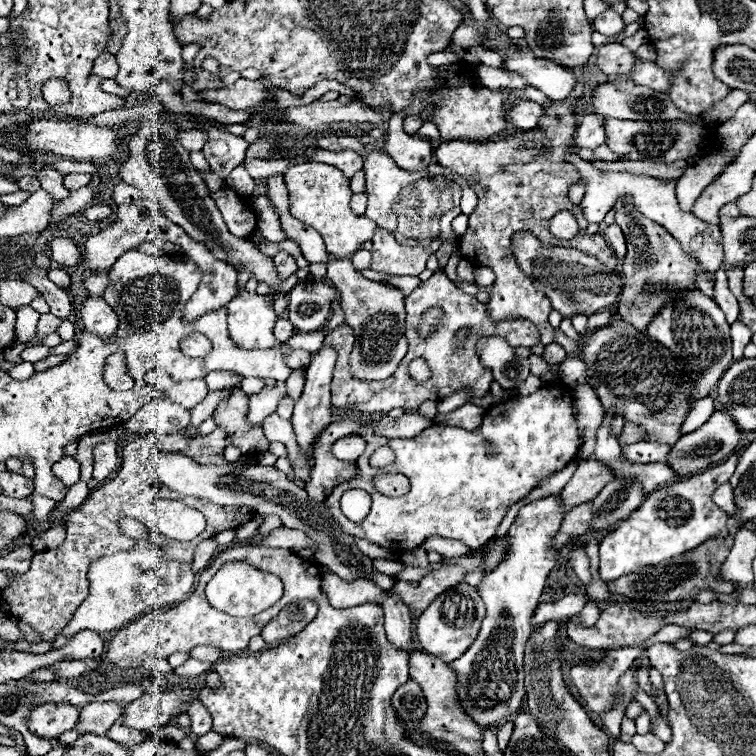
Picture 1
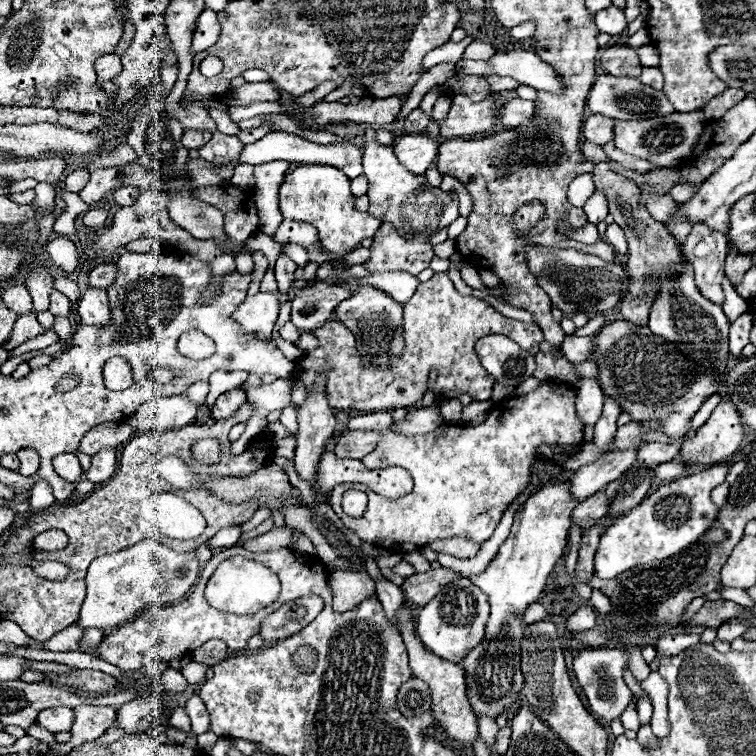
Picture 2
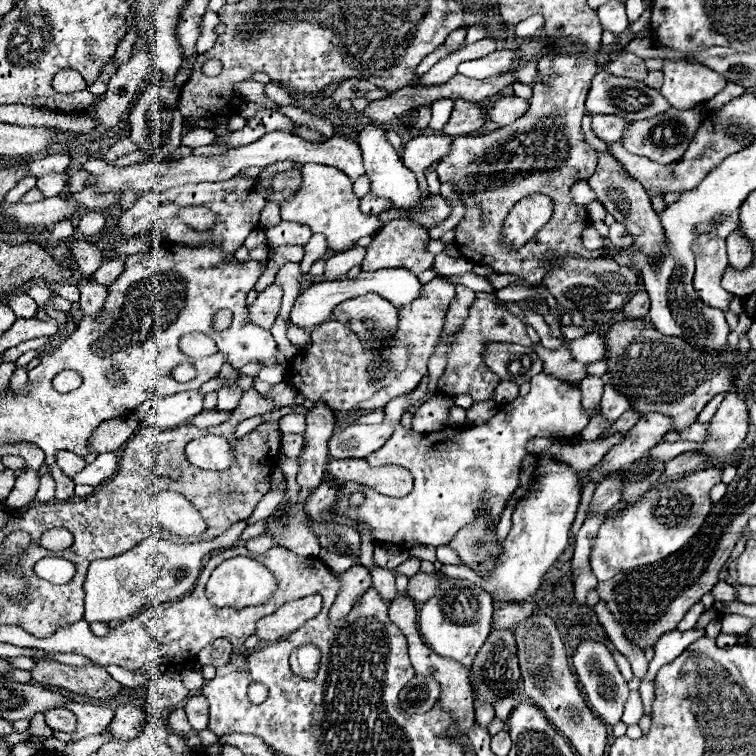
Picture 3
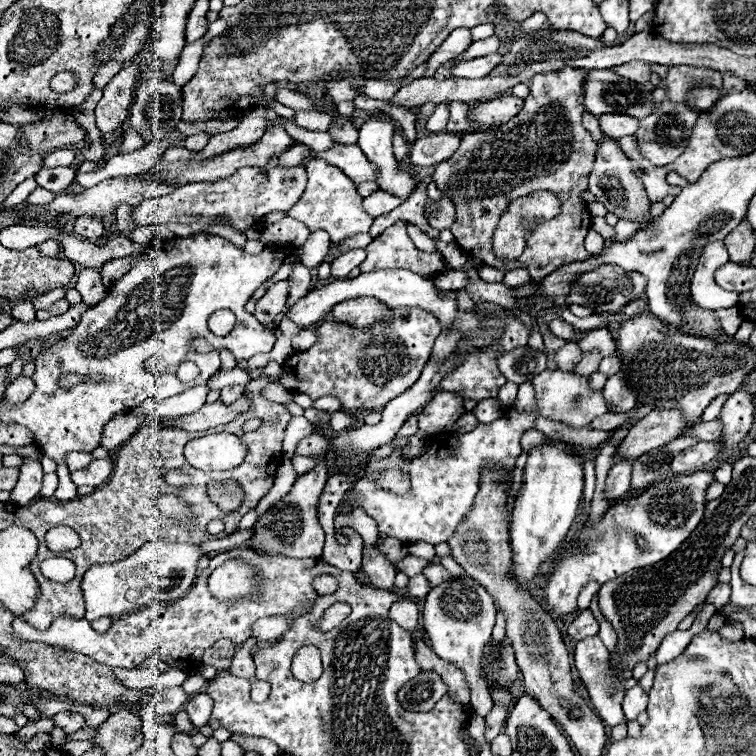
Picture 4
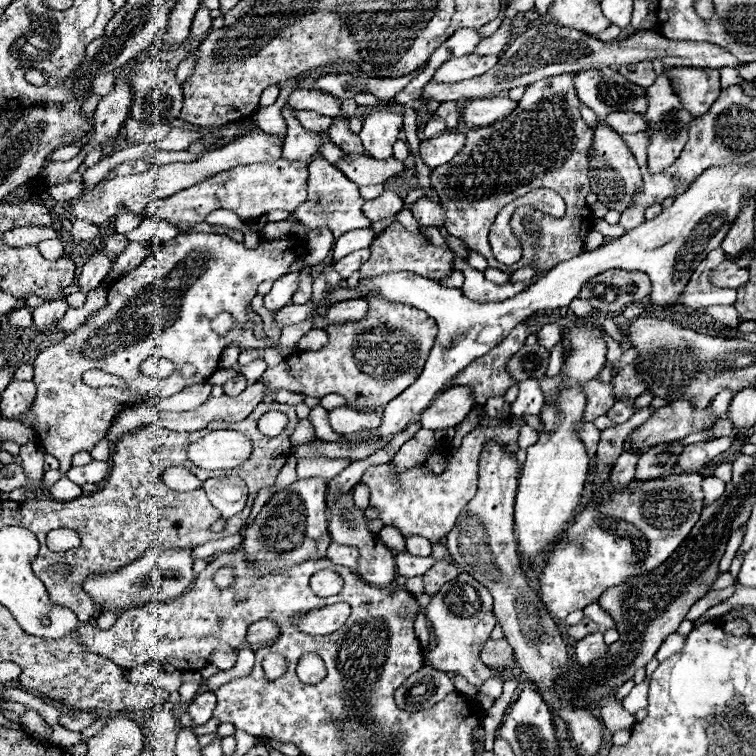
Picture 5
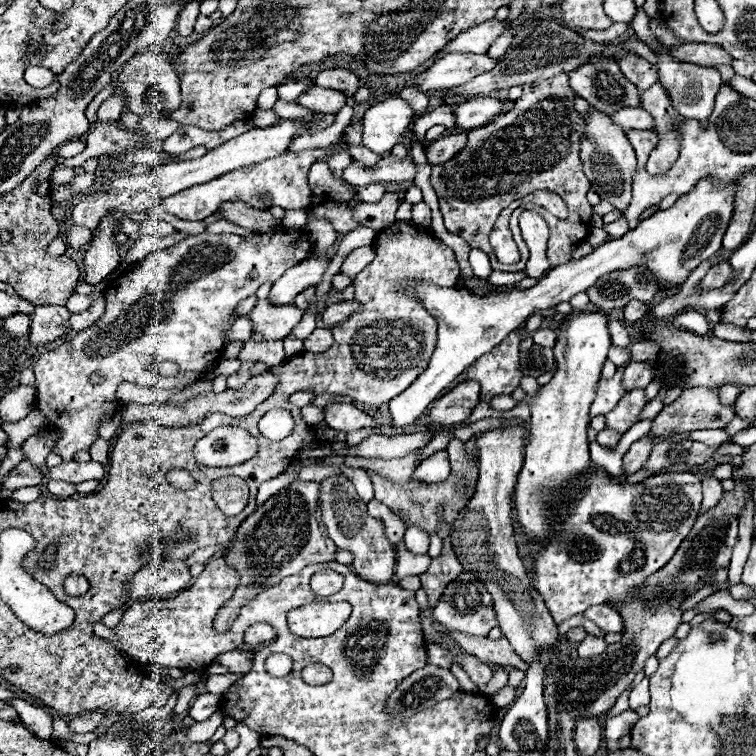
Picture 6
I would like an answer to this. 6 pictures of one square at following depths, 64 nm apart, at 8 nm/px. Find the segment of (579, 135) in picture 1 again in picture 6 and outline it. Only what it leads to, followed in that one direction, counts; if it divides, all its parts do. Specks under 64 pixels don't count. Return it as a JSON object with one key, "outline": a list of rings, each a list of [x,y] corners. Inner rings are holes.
{"outline":[[[636,106],[636,108],[622,108],[622,112],[616,112],[612,114],[612,120],[616,124],[620,124],[624,130],[648,130],[648,128],[654,128],[654,118],[642,108],[642,106]]]}

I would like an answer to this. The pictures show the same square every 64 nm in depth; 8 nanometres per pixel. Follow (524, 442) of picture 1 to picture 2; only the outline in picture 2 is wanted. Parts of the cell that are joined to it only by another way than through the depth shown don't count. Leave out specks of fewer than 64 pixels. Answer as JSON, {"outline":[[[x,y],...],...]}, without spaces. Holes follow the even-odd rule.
{"outline":[[[540,380],[538,386],[522,396],[510,398],[500,402],[490,416],[484,420],[484,424],[476,428],[460,428],[460,426],[442,426],[436,432],[430,432],[428,436],[404,436],[398,434],[393,427],[395,420],[387,411],[376,413],[359,414],[352,418],[348,424],[350,430],[383,430],[384,436],[380,444],[370,452],[368,456],[362,458],[366,468],[384,468],[384,466],[402,466],[410,470],[414,478],[414,490],[408,496],[390,500],[384,498],[376,492],[372,492],[364,484],[338,484],[332,490],[332,496],[328,504],[334,508],[334,512],[340,516],[340,520],[354,530],[364,542],[372,542],[382,548],[394,548],[400,552],[410,552],[416,550],[418,546],[426,546],[432,540],[444,540],[444,538],[454,538],[460,534],[468,534],[474,542],[482,544],[486,542],[494,528],[498,526],[504,510],[512,500],[526,488],[528,478],[530,478],[530,468],[536,464],[540,458],[544,458],[538,452],[540,444],[550,444],[554,448],[576,448],[582,444],[582,420],[576,414],[576,392],[572,392],[570,384],[562,384],[556,380]],[[346,490],[364,490],[368,494],[368,506],[366,514],[360,518],[352,518],[342,510],[342,496]]]}

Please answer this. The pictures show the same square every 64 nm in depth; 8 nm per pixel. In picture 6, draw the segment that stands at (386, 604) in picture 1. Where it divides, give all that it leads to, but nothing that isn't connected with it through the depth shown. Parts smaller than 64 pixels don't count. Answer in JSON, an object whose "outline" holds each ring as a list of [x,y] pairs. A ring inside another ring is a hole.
{"outline":[[[342,474],[324,478],[320,482],[320,492],[322,492],[320,498],[322,520],[328,528],[328,536],[334,540],[338,548],[348,550],[352,554],[352,570],[368,582],[376,582],[376,584],[390,582],[396,566],[396,552],[394,546],[388,542],[388,538],[384,538],[382,520],[376,520],[368,514],[366,502],[362,502],[362,498],[356,494],[354,484]]]}

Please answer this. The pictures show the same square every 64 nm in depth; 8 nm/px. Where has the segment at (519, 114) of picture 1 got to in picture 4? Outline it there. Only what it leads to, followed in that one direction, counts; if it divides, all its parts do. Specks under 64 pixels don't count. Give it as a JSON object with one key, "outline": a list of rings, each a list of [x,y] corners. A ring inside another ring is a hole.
{"outline":[[[500,96],[488,102],[480,102],[474,104],[470,110],[470,120],[478,122],[478,124],[486,124],[486,126],[498,126],[508,122],[512,116],[516,116],[516,112],[520,112],[522,108],[522,100],[514,98],[514,96]]]}

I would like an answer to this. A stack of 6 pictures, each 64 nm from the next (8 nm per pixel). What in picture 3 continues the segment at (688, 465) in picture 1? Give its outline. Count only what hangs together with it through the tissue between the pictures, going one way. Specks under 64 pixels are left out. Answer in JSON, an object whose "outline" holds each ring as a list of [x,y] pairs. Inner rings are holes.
{"outline":[[[736,392],[726,394],[718,412],[714,414],[708,430],[708,440],[702,442],[702,452],[710,458],[720,458],[732,454],[738,444],[744,442],[750,426],[748,406]]]}

